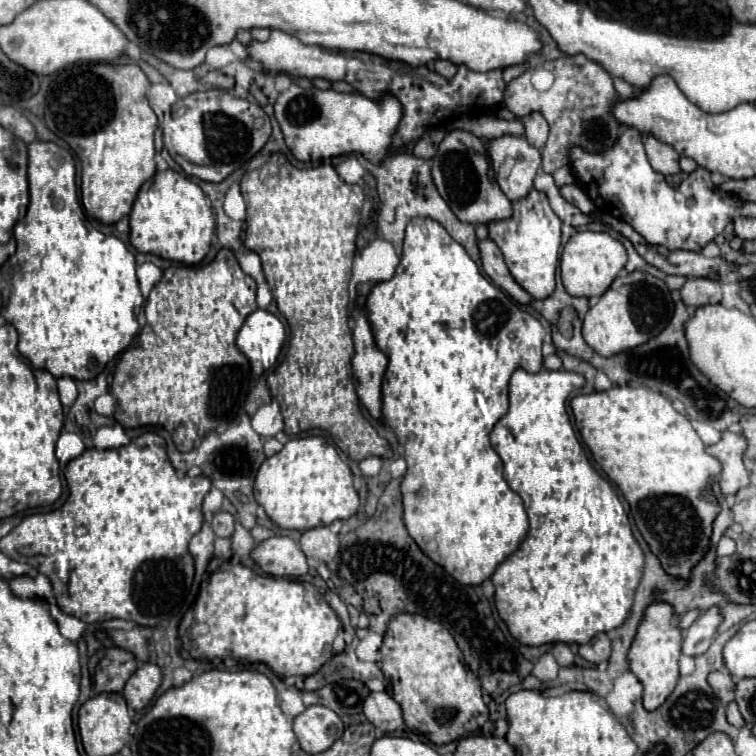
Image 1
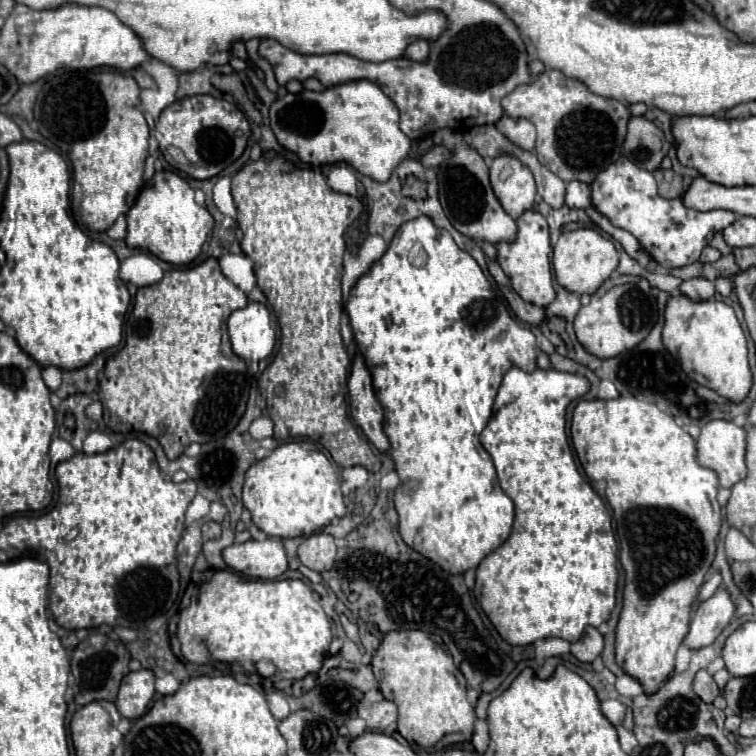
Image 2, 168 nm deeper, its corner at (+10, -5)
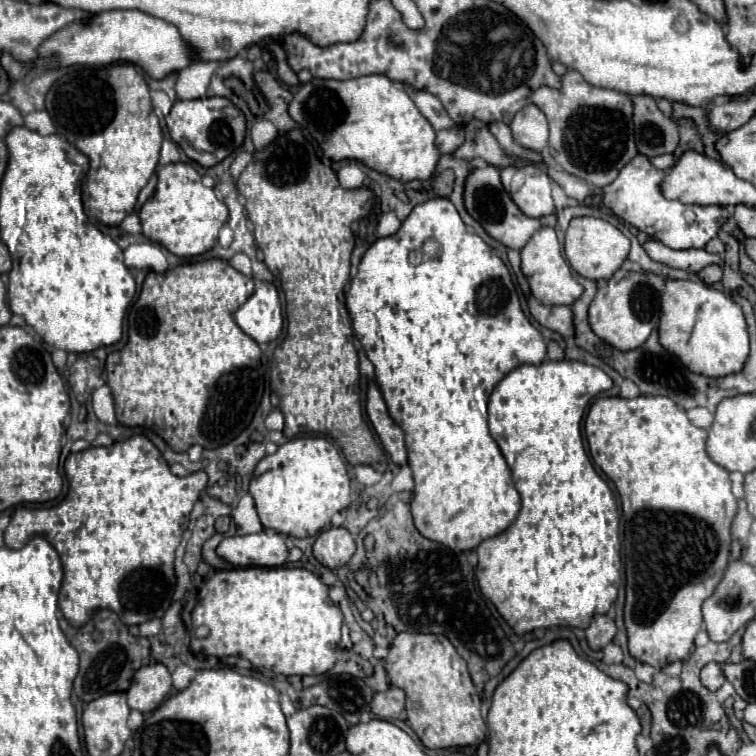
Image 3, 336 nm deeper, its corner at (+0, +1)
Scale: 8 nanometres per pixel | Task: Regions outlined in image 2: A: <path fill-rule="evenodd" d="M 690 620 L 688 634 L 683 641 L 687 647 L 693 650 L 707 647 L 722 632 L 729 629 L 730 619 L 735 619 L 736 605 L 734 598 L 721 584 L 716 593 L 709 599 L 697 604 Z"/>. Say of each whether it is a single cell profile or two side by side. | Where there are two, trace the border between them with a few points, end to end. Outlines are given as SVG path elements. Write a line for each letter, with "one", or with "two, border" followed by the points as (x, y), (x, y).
A: one

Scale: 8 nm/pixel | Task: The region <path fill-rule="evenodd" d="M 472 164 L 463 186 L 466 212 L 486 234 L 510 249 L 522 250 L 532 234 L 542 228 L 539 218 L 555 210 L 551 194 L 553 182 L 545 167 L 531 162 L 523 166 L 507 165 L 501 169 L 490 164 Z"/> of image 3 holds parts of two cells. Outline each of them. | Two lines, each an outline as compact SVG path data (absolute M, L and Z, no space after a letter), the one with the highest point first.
M531 162L523 166L507 165L499 169L499 173L502 186L528 217L539 219L555 210L551 194L553 182L544 166Z
M472 164L465 177L462 194L464 208L483 227L489 237L503 243L507 248L522 250L532 234L542 228L542 224L539 219L528 217L528 214L522 213L516 203L512 201L507 189L502 186L501 174L496 166L480 165L482 167Z

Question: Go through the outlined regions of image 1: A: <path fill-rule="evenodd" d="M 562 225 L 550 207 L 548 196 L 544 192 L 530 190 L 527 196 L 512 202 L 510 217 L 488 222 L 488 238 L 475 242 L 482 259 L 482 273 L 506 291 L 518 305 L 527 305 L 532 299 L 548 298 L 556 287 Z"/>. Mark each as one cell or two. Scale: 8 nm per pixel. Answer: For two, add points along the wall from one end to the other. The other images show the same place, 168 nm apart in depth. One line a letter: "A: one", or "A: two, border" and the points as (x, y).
A: two, border (488, 237), (500, 250), (505, 266), (513, 279), (532, 298)

